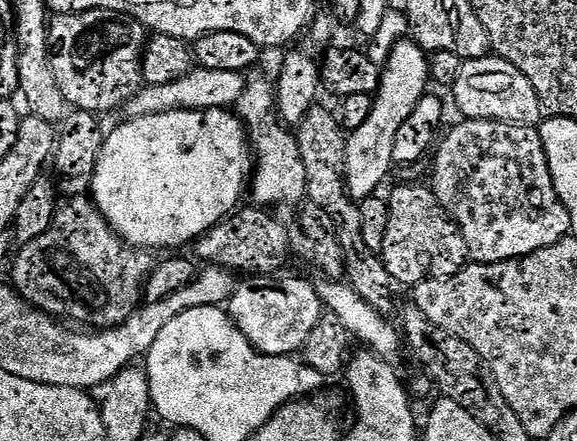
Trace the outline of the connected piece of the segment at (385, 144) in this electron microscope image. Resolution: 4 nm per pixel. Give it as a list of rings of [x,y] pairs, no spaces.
[[[400,39],[380,70],[379,85],[372,98],[369,117],[346,138],[346,192],[353,200],[362,201],[374,196],[390,169],[393,169],[392,157],[397,132],[402,122],[413,113],[421,97],[427,93],[429,80],[430,62],[426,52],[413,39]]]

